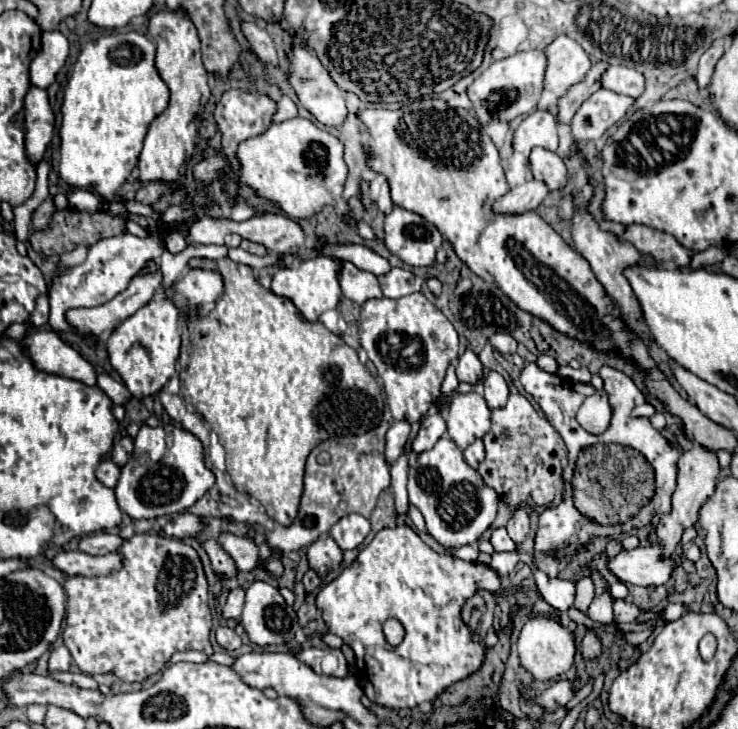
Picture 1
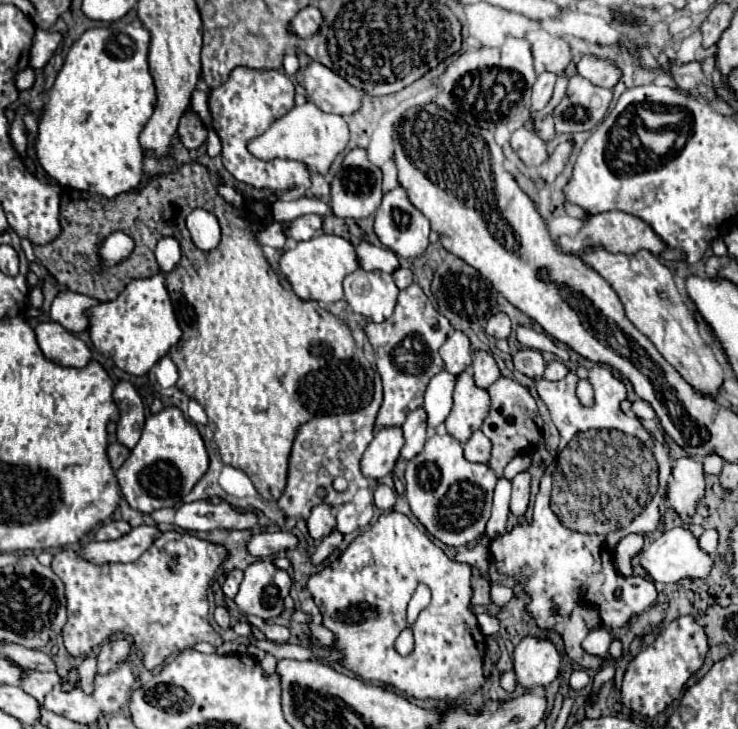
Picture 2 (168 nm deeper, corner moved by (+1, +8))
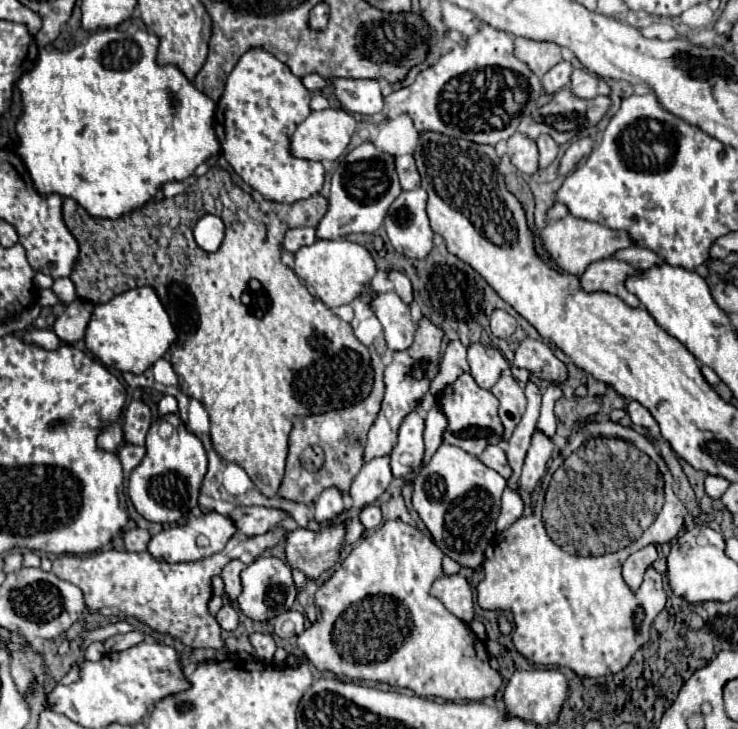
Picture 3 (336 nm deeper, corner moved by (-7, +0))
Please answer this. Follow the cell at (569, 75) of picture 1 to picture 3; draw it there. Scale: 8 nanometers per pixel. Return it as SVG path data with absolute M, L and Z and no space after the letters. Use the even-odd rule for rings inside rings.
M515 39L515 53L517 57L529 65L529 69L541 79L551 67L555 67L561 57L561 47L549 41L533 41L533 39Z

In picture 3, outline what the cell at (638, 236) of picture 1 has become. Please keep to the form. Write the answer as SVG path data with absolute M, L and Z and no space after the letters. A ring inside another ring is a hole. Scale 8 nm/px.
M567 215L565 219L559 219L555 223L549 223L541 231L541 239L543 239L543 245L545 245L547 253L551 255L551 259L561 269L565 269L567 273L573 273L573 275L581 275L595 261L611 259L619 249L627 249L627 247L637 245L627 235L627 231L615 231L615 229L605 227L605 225L587 221L587 219L577 219L573 215Z

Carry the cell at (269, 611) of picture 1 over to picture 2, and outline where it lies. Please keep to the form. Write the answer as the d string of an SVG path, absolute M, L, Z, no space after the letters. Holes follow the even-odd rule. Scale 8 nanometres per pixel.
M261 559L245 569L243 583L233 601L241 613L267 621L283 611L283 599L289 595L289 589L289 573Z

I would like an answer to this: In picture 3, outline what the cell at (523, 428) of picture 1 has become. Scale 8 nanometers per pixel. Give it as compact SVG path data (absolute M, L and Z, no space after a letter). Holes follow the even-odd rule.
M503 375L499 379L499 383L493 385L491 393L499 399L499 417L503 423L503 441L509 441L509 437L513 435L515 427L519 425L521 417L525 415L527 409L527 397L521 389L521 385L517 383L517 379Z

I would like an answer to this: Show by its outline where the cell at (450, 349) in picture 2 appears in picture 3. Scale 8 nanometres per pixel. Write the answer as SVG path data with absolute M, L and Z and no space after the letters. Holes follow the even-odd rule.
M451 341L443 353L441 359L441 373L433 379L431 385L431 393L437 395L439 391L443 391L447 385L451 385L453 381L457 381L457 377L461 373L469 371L469 363L467 363L467 347L461 341Z

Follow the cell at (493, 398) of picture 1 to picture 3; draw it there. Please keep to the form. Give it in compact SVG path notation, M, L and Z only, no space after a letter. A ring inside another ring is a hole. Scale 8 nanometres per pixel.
M481 343L471 345L467 349L467 359L469 359L469 365L471 365L473 379L483 389L491 389L499 381L503 369L509 365L499 349L487 347L487 345L481 345Z

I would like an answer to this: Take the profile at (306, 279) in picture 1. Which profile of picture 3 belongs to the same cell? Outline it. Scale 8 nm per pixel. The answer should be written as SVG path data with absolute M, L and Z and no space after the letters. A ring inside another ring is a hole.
M347 239L337 241L315 241L309 247L301 247L295 253L295 273L301 277L311 289L315 289L315 295L331 309L351 303L363 287L373 279L375 275L375 263L369 255L369 251L357 243L351 243Z

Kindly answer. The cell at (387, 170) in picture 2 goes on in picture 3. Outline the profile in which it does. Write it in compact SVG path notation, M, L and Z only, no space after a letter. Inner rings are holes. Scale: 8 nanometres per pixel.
M401 155L395 159L397 165L397 175L401 181L401 189L415 189L419 185L419 173L413 161L413 155Z

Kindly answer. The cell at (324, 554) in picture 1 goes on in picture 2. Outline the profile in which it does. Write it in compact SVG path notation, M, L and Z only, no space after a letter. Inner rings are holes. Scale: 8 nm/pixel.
M321 503L321 505L315 505L311 509L311 515L307 519L307 527L309 527L309 533L313 539L323 539L327 537L333 527L335 527L335 513L333 513L333 507L327 505L327 503Z

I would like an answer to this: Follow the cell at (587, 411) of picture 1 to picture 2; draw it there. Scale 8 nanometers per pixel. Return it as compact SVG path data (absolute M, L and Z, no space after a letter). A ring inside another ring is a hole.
M583 379L583 381L577 383L577 397L579 397L579 401L583 405L593 405L593 389L591 389L591 385L589 385L587 379Z

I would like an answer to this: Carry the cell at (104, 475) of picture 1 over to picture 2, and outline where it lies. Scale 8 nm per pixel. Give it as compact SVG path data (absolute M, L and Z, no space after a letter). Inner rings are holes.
M111 443L109 449L107 449L107 453L109 453L109 459L111 459L111 467L119 469L125 463L125 459L129 457L131 451L125 445L121 445L121 443Z

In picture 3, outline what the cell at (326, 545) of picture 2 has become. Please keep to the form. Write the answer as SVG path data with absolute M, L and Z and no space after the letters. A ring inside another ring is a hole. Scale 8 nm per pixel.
M353 519L353 521L349 523L349 527L347 527L347 533L345 533L345 541L343 541L343 545L351 545L351 543L355 543L355 541L363 535L363 531L365 531L365 527L361 525L361 521L359 521L359 519Z

